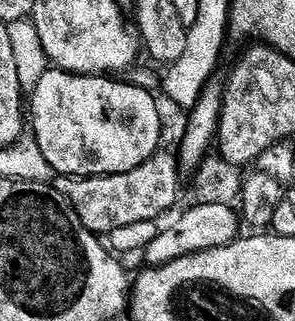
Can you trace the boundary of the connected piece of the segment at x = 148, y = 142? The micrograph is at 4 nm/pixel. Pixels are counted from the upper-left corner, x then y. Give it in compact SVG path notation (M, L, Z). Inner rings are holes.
M52 67L41 82L37 82L29 96L29 124L35 127L33 139L39 143L41 154L45 154L45 162L49 162L52 173L76 178L125 174L160 151L161 119L157 114L156 93L135 84L122 84L119 80L122 79L107 74L79 76L76 72Z

